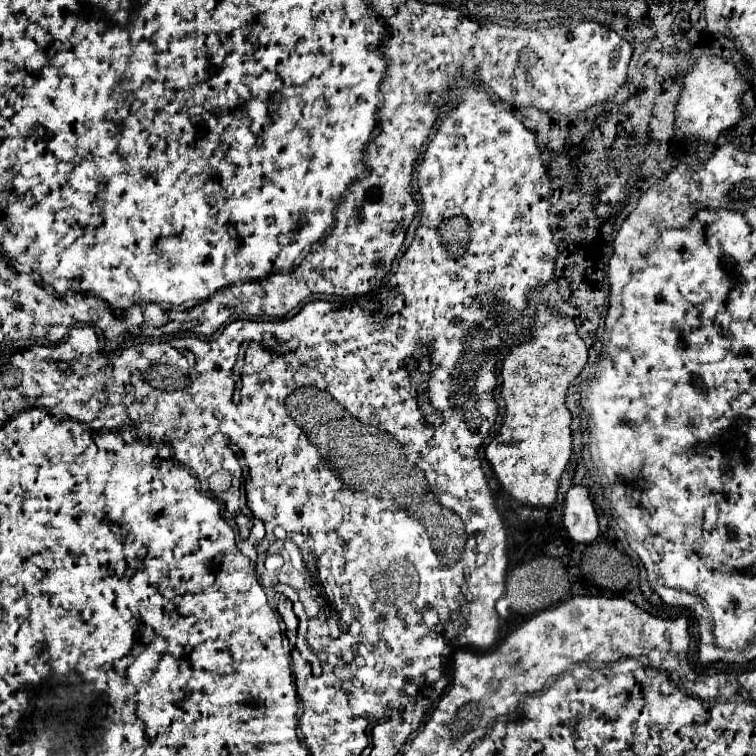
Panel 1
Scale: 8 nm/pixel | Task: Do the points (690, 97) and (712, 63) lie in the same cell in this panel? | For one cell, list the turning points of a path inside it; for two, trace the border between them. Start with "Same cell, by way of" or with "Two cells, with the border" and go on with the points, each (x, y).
Same cell, by way of (697, 81)

